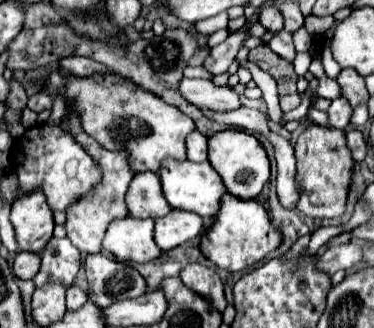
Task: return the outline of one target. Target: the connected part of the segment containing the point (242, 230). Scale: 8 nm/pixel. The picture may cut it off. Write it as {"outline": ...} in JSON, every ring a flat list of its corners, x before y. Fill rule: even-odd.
{"outline":[[227,192,221,198,221,208,215,214,213,224,201,236,199,250,215,266,229,270,229,272,237,272,263,260,271,250,279,246,279,242,281,242,281,234,279,230,275,230,275,226,271,226,269,214,259,202,241,200]]}

